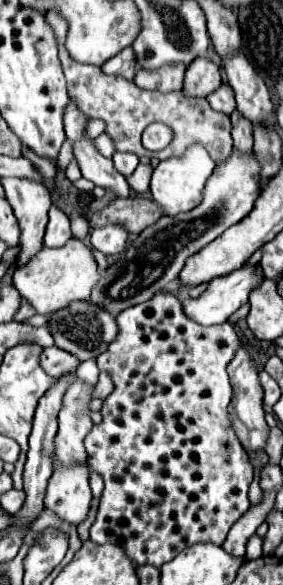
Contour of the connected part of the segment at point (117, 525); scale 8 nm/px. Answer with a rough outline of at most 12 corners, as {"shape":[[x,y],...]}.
{"shape":[[117,315],[93,543],[161,567],[251,507],[231,323]]}

